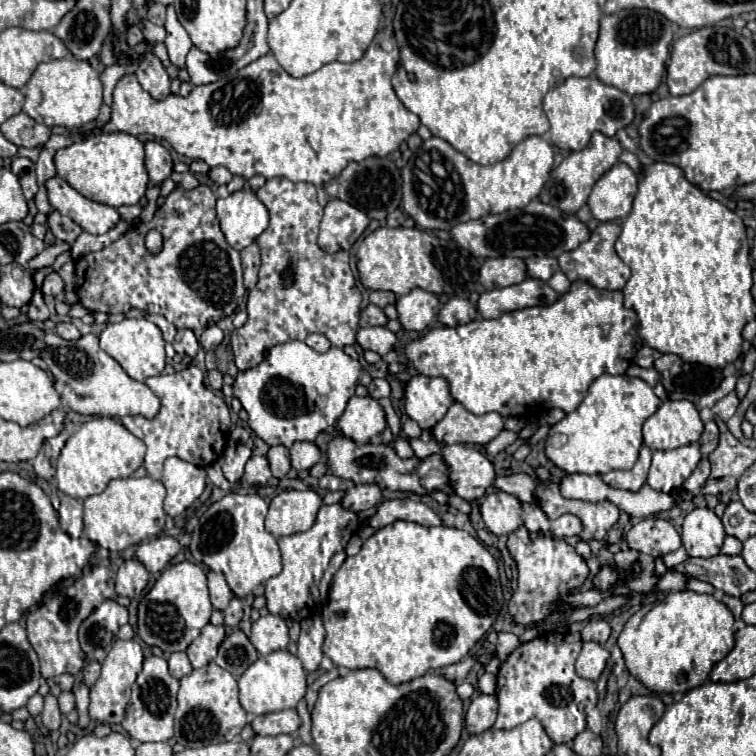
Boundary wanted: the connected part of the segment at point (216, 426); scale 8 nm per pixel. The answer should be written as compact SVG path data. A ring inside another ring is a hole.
M188 365L182 371L176 371L172 375L158 375L158 377L148 377L144 381L160 399L160 411L156 417L146 419L140 415L126 415L122 417L122 425L134 433L138 439L142 439L148 447L146 457L144 457L144 467L152 479L162 477L162 463L178 455L182 459L192 461L194 465L208 465L212 461L212 447L208 447L208 439L214 437L212 433L218 431L222 435L222 451L228 441L230 433L230 411L224 399L216 397L206 385L204 385L204 373L196 365Z

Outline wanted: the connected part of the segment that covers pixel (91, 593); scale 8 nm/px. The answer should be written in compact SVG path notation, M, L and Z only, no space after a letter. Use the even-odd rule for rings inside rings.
M86 567L84 575L72 581L68 587L52 589L40 607L32 609L26 617L28 641L40 657L42 677L56 677L62 673L76 675L84 667L84 653L78 645L78 627L92 613L92 609L104 601L116 597L114 579L108 567Z

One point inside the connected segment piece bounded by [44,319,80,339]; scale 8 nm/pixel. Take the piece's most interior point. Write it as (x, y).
(66, 330)

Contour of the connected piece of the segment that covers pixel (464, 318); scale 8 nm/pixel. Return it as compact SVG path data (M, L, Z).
M452 297L446 305L442 305L436 319L446 327L456 327L456 325L462 325L462 323L474 321L476 317L478 317L478 311L468 299Z

